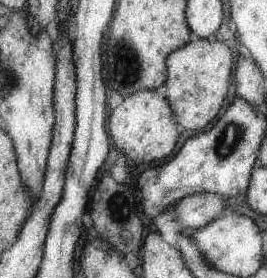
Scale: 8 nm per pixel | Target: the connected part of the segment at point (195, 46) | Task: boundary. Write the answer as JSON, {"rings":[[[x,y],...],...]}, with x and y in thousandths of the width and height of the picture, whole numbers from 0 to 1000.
{"rings":[[[745,140],[682,165],[625,209],[629,288],[596,324],[618,324],[618,353],[640,374],[648,417],[678,442],[685,468],[768,468],[775,446],[813,424],[843,381],[843,353],[876,281],[873,201],[850,151]]]}

